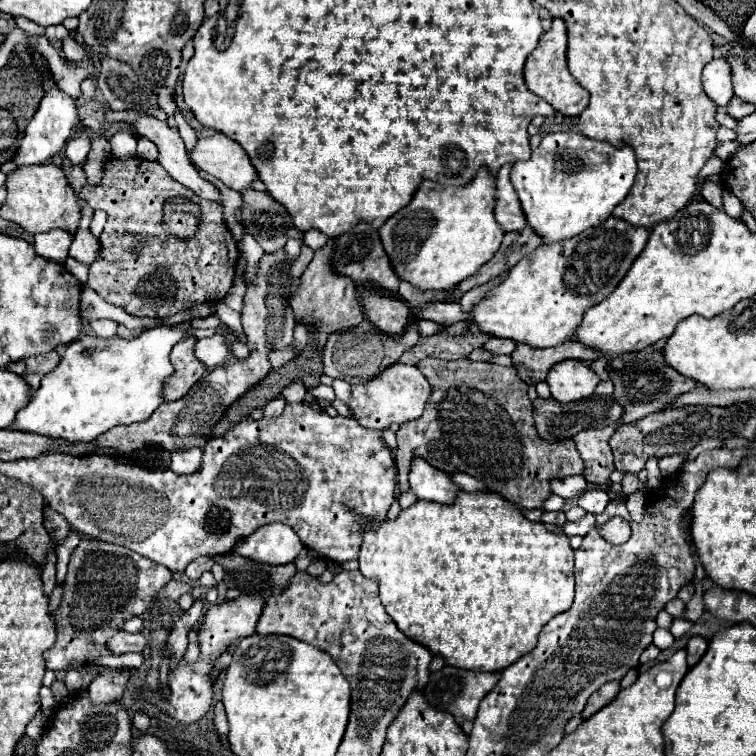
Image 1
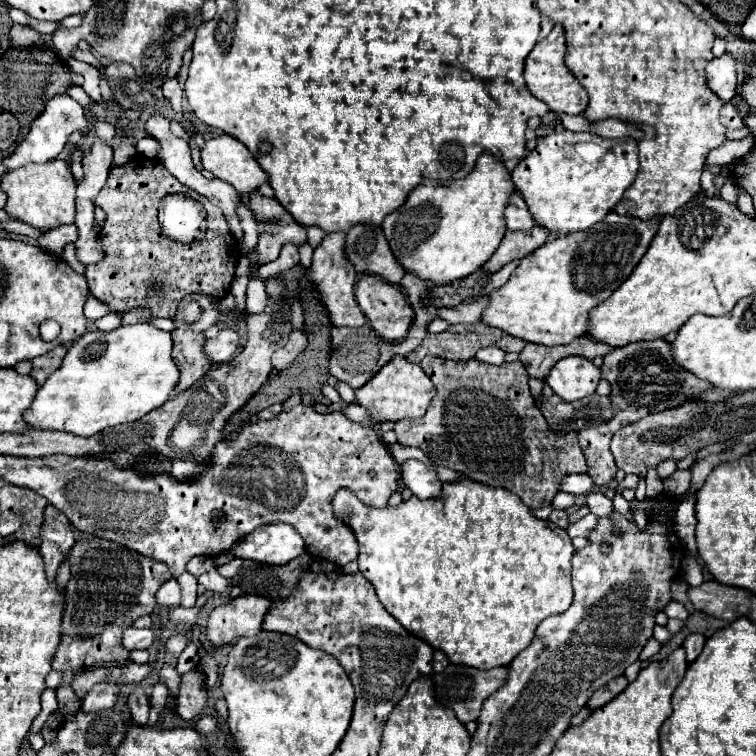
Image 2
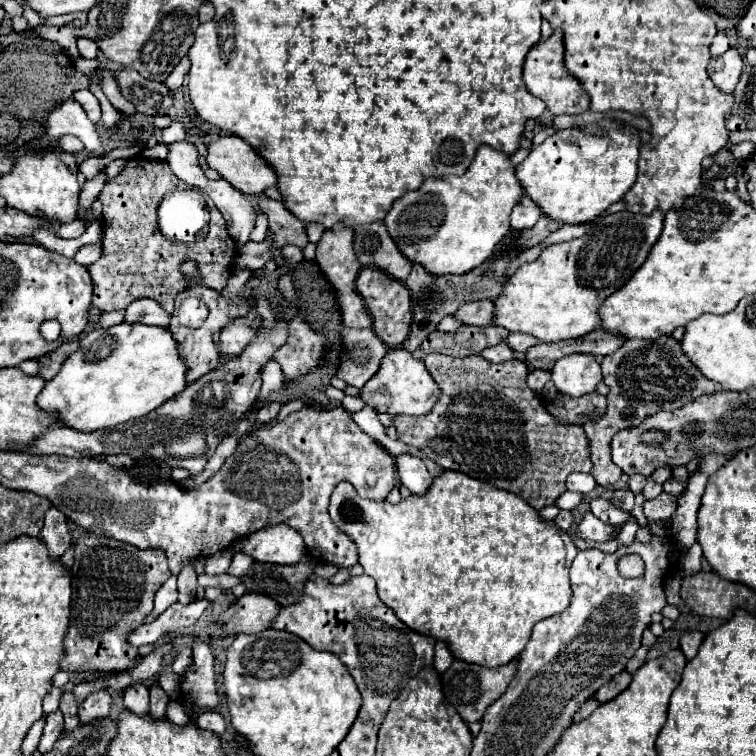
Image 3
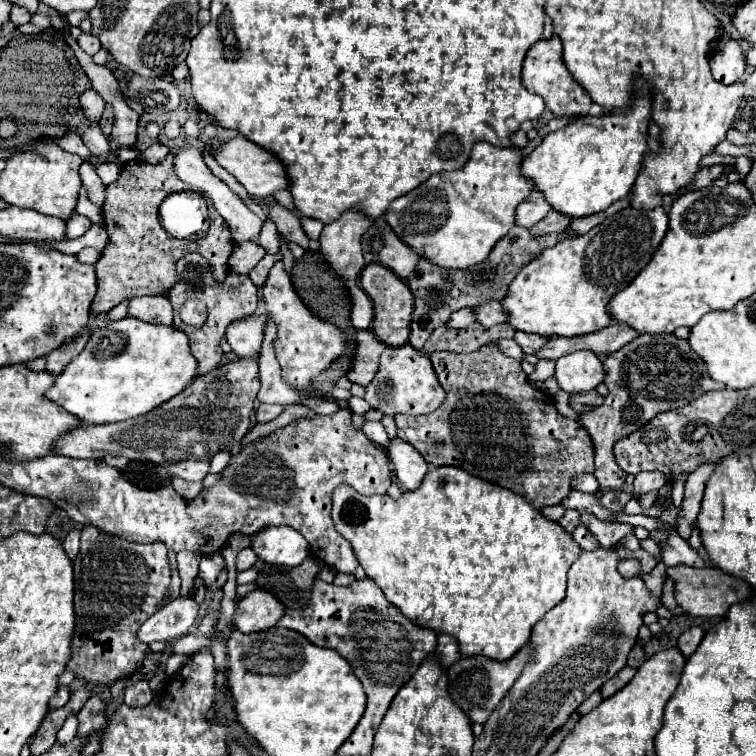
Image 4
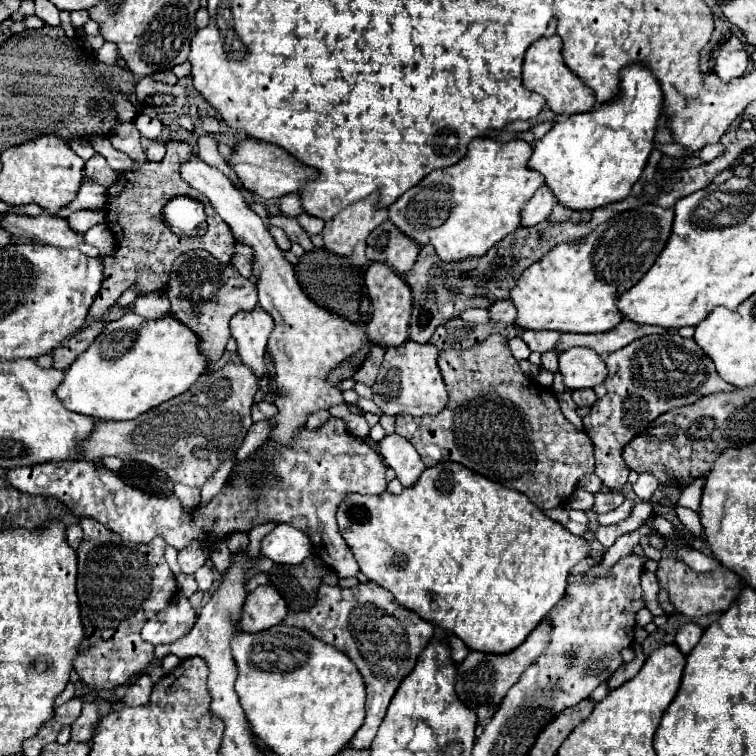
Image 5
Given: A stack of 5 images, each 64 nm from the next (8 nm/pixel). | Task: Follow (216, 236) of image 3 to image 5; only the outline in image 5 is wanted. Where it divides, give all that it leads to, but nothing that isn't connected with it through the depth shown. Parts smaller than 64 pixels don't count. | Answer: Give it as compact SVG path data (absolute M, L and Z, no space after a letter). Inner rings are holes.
M168 140L166 142L166 156L160 162L148 162L144 166L132 166L128 172L118 174L116 184L108 188L108 202L106 202L106 226L112 230L116 238L116 254L114 258L104 258L104 280L102 288L98 292L98 298L90 306L88 316L100 318L106 314L120 294L128 286L136 286L138 294L148 294L154 290L164 290L168 284L168 276L172 270L172 264L176 256L188 252L188 250L208 250L212 256L220 258L222 264L230 262L236 250L236 240L232 236L232 230L220 216L216 216L212 204L206 202L206 214L208 214L208 230L204 236L192 236L192 238L180 238L164 224L164 206L168 200L176 196L194 196L198 194L188 182L180 176L180 166L184 160L194 156L192 146L182 140Z

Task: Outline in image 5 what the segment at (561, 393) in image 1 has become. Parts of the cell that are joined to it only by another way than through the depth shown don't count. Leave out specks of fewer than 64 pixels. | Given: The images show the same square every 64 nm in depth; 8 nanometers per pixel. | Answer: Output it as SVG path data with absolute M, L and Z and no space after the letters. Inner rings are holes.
M570 348L558 356L558 362L568 390L594 388L608 376L606 364L592 348Z

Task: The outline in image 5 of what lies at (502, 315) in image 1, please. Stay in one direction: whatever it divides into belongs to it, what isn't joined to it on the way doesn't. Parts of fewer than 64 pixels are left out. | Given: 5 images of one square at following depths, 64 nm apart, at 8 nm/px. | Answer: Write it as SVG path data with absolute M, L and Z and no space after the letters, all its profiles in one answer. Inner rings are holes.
M642 204L620 216L608 220L582 240L564 242L552 248L542 260L526 268L510 292L510 300L518 308L516 324L526 330L558 330L558 332L608 332L616 328L624 316L618 310L618 298L638 284L638 280L652 268L668 244L674 224L674 210L658 204Z

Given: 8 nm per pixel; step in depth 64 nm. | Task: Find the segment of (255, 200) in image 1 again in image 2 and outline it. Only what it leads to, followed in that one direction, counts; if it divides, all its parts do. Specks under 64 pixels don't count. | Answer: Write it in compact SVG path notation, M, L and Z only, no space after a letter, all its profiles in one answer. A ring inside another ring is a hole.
M252 192L250 210L260 220L260 240L252 252L242 256L246 256L254 266L276 260L280 248L288 242L296 246L306 244L306 226L298 224L276 198L266 198L258 192Z

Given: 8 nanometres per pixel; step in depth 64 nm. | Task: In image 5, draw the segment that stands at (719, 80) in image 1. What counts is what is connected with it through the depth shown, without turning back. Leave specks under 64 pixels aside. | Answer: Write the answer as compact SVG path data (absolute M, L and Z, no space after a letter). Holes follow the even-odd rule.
M732 36L724 48L720 50L718 58L716 58L716 66L714 72L720 76L720 80L728 82L736 76L744 76L748 72L748 64L750 64L750 54L746 50L746 42L742 42L738 36Z

